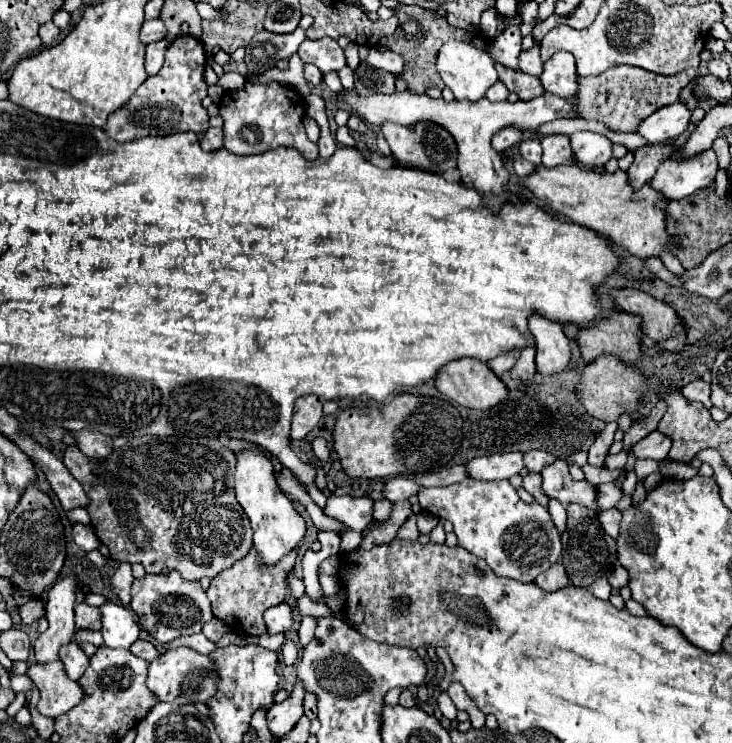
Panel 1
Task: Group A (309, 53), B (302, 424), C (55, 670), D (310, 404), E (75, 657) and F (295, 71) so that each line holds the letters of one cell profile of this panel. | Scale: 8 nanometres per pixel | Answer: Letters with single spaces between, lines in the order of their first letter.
A
B D
C
E
F

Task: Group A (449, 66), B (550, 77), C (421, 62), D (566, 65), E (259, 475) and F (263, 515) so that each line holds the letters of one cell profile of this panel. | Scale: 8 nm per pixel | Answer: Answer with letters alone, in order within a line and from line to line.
A
B D
C
E F

